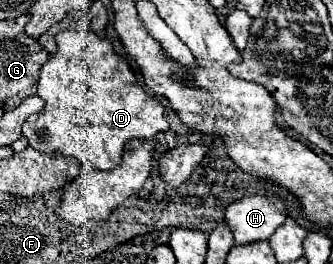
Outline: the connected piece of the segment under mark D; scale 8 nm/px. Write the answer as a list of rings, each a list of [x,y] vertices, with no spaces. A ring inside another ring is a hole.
[[[63,29],[63,31],[57,33],[55,41],[57,41],[57,53],[41,67],[41,73],[39,73],[39,91],[37,91],[37,93],[39,93],[41,99],[45,99],[47,105],[45,105],[45,109],[43,109],[41,113],[29,117],[29,119],[25,121],[25,125],[23,125],[23,135],[29,139],[29,145],[31,145],[31,147],[35,147],[35,149],[39,149],[39,151],[43,151],[43,153],[49,153],[49,155],[61,153],[63,157],[77,157],[83,165],[91,165],[91,167],[95,167],[95,169],[109,171],[109,169],[113,169],[113,167],[119,165],[121,153],[123,153],[123,145],[125,145],[129,139],[133,139],[133,137],[139,137],[139,139],[153,139],[159,131],[167,131],[167,129],[169,129],[169,123],[165,121],[165,115],[163,115],[163,113],[165,113],[165,107],[137,81],[137,77],[135,77],[133,69],[129,67],[129,63],[113,51],[111,43],[109,43],[105,37],[99,37],[97,33],[93,33],[93,31],[83,31],[83,29]]]

